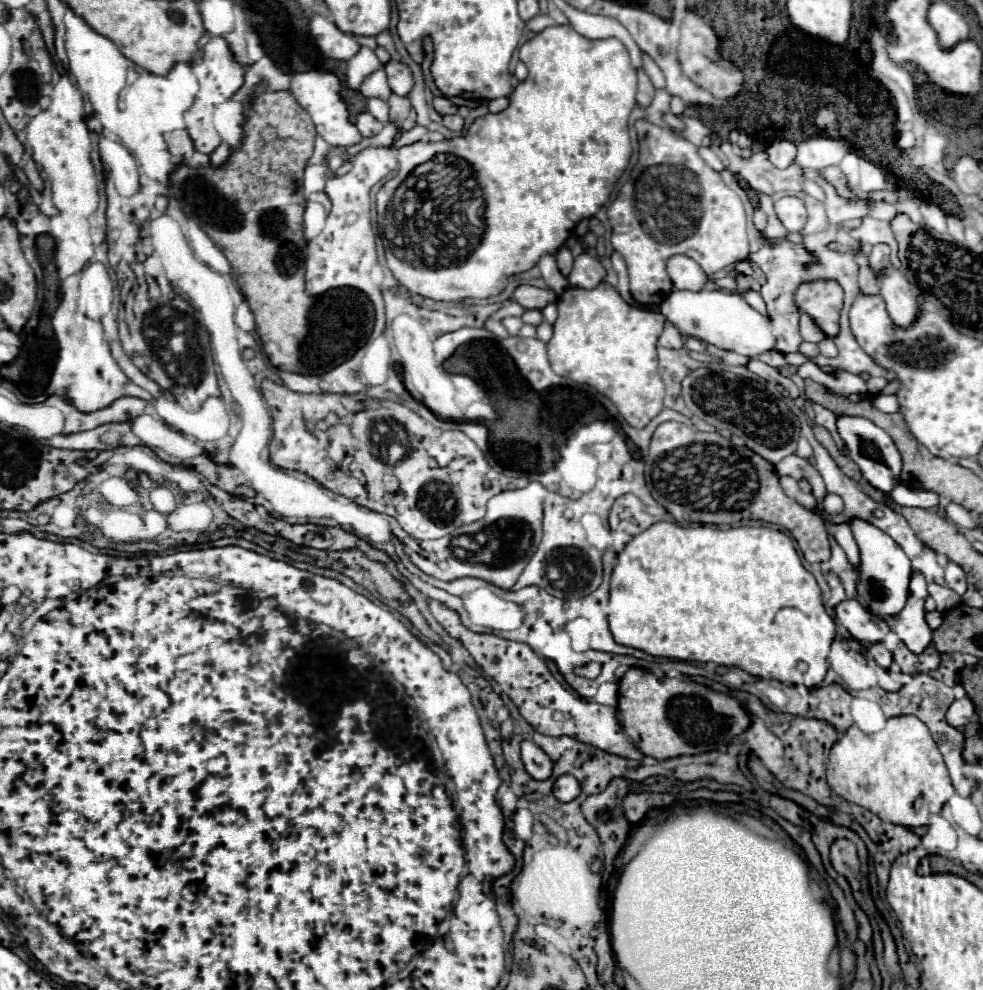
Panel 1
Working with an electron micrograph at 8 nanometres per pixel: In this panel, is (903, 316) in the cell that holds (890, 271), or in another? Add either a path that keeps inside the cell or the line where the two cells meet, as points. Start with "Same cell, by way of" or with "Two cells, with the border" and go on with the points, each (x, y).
Same cell, by way of (892, 294)

